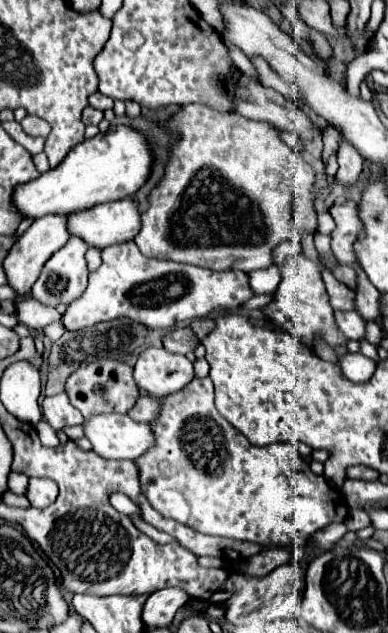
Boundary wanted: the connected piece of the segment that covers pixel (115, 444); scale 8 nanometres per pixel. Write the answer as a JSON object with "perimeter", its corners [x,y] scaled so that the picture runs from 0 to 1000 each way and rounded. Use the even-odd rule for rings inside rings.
{"perimeter":[[[263,654],[216,667],[222,692],[263,724],[351,727],[397,705],[387,667],[351,667],[335,657]]]}

